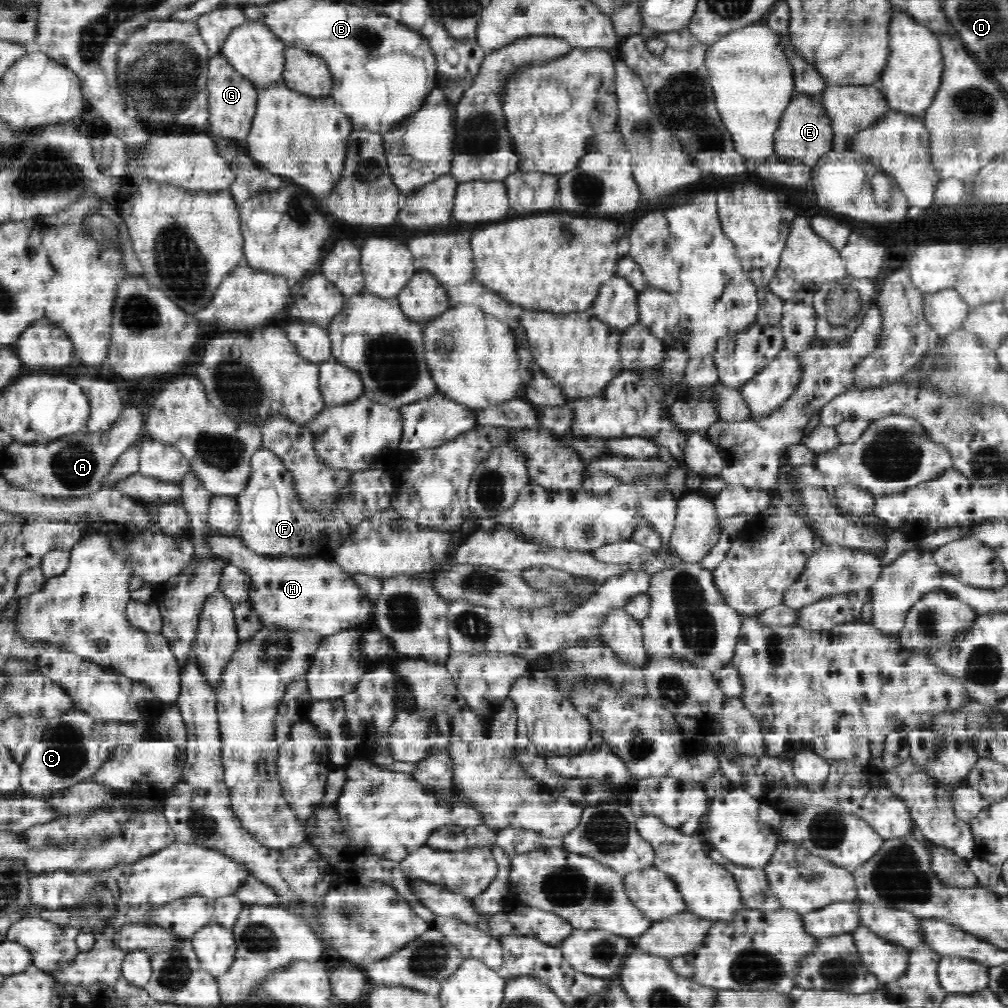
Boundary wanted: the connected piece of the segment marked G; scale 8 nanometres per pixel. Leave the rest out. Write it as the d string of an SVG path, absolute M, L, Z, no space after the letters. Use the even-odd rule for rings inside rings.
M220 53L209 60L205 89L208 91L209 112L205 129L213 132L220 140L224 140L224 138L244 138L250 132L260 90L256 89L256 86L246 76L236 72L234 65Z

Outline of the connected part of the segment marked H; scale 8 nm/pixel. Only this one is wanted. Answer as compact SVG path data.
M212 533L205 538L205 548L251 574L249 603L261 626L277 626L278 630L288 634L308 628L326 638L356 627L374 615L374 601L335 560L304 556L264 558L264 555L250 551L238 535L230 537Z

